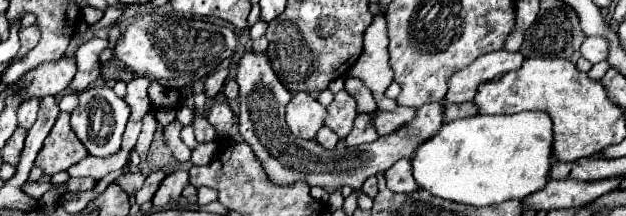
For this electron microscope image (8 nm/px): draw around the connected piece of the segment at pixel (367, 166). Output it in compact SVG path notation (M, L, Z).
M253 51L245 53L237 65L237 83L239 83L239 133L243 139L251 145L253 153L257 155L259 163L263 165L267 177L271 183L277 185L293 185L297 181L307 183L309 187L355 187L359 189L363 181L379 171L387 171L395 161L401 157L411 157L413 151L431 139L435 131L443 125L443 111L445 111L445 99L437 103L429 103L421 109L417 109L417 117L405 125L403 129L395 131L393 135L379 137L373 143L347 147L341 145L333 151L321 147L317 141L307 141L295 137L287 123L285 123L285 105L291 99L291 93L277 81L277 75L273 75L273 69L269 67L267 55L257 57Z

